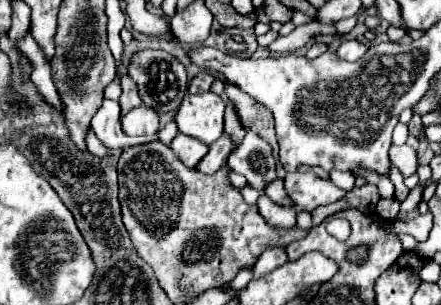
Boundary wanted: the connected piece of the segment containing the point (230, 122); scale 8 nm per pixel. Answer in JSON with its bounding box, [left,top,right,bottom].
[224,101,246,143]

